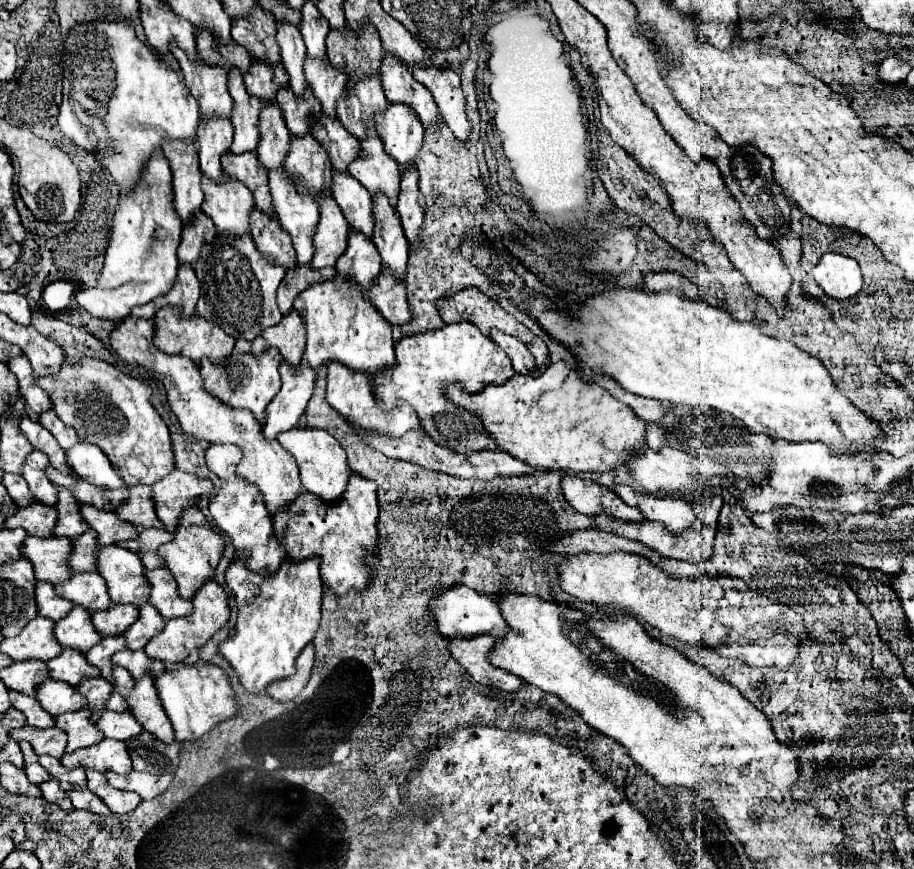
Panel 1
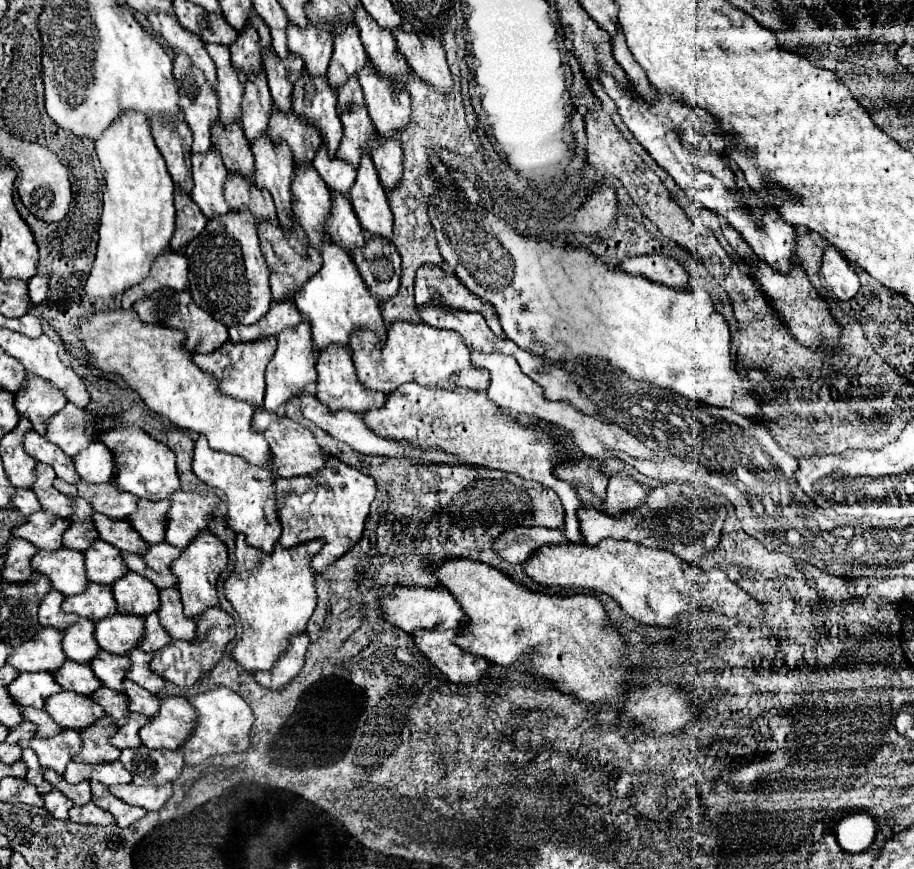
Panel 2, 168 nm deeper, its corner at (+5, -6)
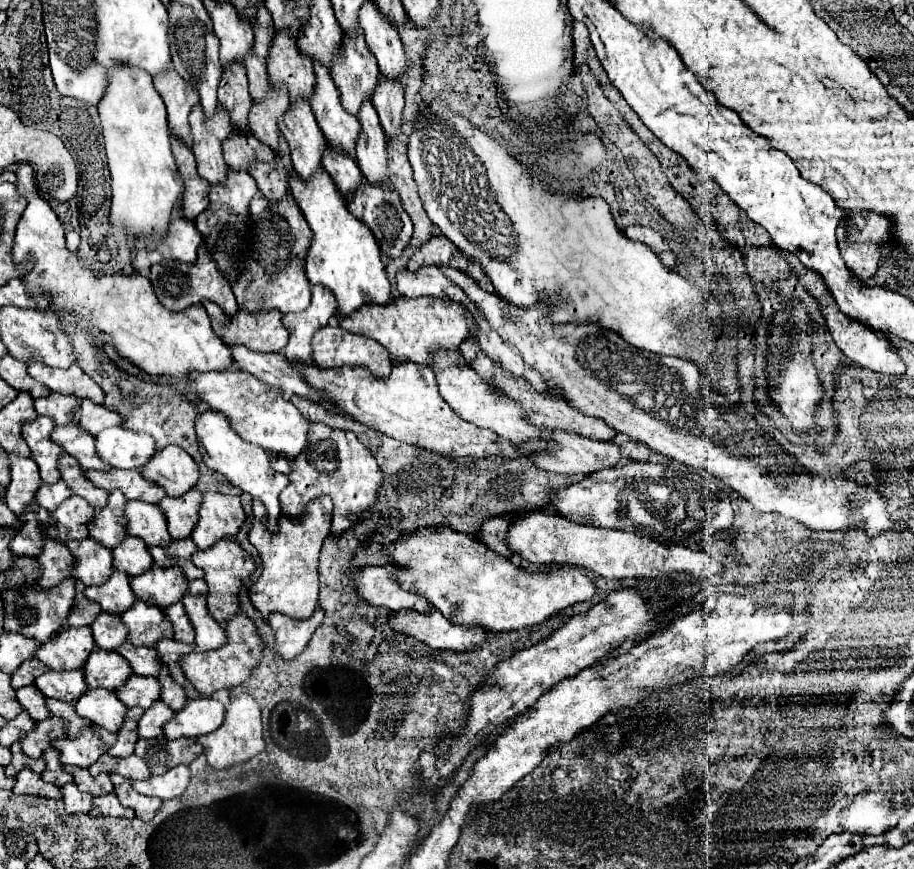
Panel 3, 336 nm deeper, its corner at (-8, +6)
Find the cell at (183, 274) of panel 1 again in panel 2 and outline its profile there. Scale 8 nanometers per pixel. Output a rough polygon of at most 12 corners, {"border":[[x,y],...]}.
{"border":[[164,252],[148,280],[132,288],[122,308],[160,288],[188,290],[188,264],[178,252]]}

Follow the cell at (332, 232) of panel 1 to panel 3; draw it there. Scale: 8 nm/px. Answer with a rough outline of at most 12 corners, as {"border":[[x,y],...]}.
{"border":[[305,100],[289,104],[281,132],[307,180],[321,166],[325,136]]}

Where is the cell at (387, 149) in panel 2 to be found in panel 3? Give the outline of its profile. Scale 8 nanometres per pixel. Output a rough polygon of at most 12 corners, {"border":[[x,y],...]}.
{"border":[[379,80],[371,102],[385,134],[397,136],[403,84]]}

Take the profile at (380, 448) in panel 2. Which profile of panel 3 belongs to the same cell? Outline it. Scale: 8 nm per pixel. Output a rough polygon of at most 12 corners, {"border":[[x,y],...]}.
{"border":[[229,346],[239,370],[283,392],[323,400],[283,354]]}

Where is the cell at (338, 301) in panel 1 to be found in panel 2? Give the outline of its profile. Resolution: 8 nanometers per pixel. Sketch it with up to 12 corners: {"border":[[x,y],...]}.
{"border":[[326,242],[322,268],[294,294],[314,350],[356,330],[386,344],[376,298],[354,260]]}

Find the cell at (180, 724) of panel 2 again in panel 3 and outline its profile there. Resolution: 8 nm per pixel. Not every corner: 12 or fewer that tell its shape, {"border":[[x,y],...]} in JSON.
{"border":[[189,700],[163,728],[167,740],[197,738],[225,720],[219,700]]}

